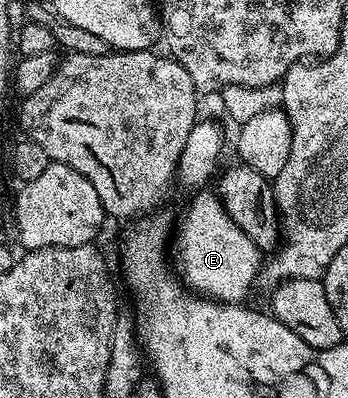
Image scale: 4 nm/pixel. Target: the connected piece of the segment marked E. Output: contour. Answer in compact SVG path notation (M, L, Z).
M202 190L195 196L198 197L191 202L186 221L176 228L177 271L180 276L182 271L181 279L187 289L224 304L242 304L254 280L256 284L259 279L264 263L263 249L258 248L236 222L232 222L226 207L213 191Z

